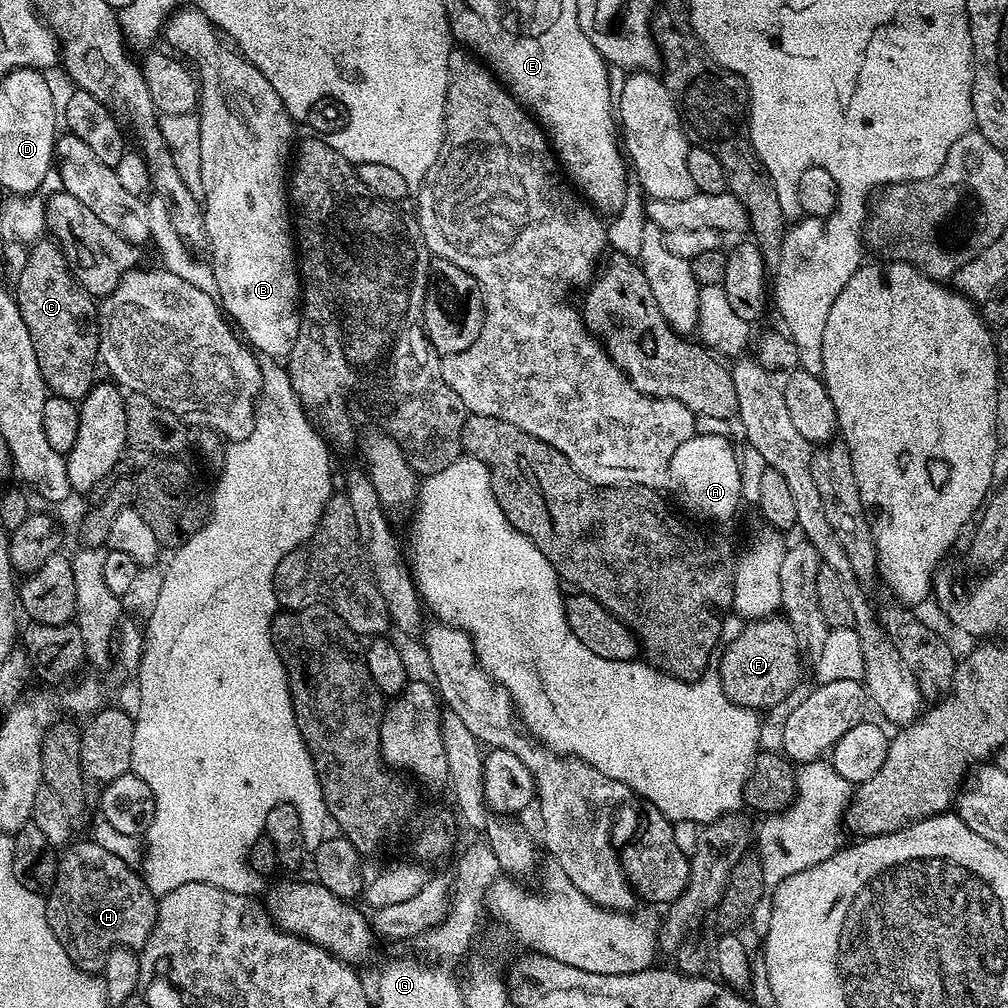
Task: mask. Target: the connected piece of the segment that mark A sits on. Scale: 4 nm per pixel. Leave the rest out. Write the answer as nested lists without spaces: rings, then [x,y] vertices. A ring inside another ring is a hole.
[[[697,433],[678,446],[668,467],[668,486],[683,508],[708,520],[726,520],[742,504],[740,461],[737,451],[718,434]]]

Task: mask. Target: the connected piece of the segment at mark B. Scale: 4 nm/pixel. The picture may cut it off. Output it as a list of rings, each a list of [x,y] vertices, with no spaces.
[[[191,6],[172,12],[165,19],[162,29],[162,40],[169,44],[167,47],[173,53],[179,54],[191,65],[200,85],[198,115],[201,122],[202,203],[208,248],[212,252],[212,273],[218,282],[215,295],[231,323],[261,357],[284,358],[294,346],[294,338],[298,338],[298,301],[302,296],[298,249],[294,243],[294,220],[286,195],[290,157],[294,152],[294,121],[286,106],[282,106],[282,98],[278,98],[274,86],[266,82],[266,74],[244,59],[235,47],[227,48],[219,35],[221,33],[206,18],[206,14]]]

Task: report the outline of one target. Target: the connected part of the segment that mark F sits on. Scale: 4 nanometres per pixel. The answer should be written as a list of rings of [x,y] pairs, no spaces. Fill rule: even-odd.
[[[773,614],[763,620],[753,620],[745,623],[744,629],[738,634],[738,638],[727,641],[719,653],[720,681],[722,690],[738,706],[761,710],[760,708],[776,708],[796,688],[800,680],[800,656],[802,649],[794,638],[794,630],[787,620]]]

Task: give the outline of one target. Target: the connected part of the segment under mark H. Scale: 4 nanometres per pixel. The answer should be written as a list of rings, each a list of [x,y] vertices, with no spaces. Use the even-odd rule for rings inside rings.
[[[72,842],[59,853],[56,861],[56,885],[46,893],[48,906],[48,925],[60,947],[68,952],[68,956],[76,967],[83,972],[99,973],[104,967],[110,950],[115,948],[131,948],[139,950],[150,938],[152,927],[156,921],[157,897],[152,894],[137,869],[131,868],[114,857],[102,846],[93,842],[76,844]]]

